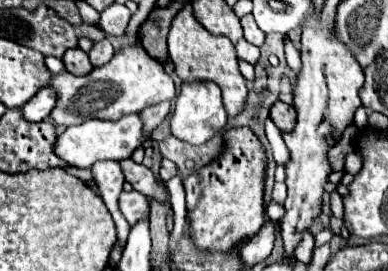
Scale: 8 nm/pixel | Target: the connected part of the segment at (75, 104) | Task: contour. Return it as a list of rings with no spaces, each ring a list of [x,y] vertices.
[[[125,47],[115,57],[103,65],[95,67],[89,75],[77,77],[67,71],[51,75],[47,87],[55,91],[55,107],[49,119],[55,125],[79,125],[87,119],[107,119],[117,121],[125,115],[139,113],[149,105],[157,105],[161,101],[171,101],[175,97],[175,85],[171,77],[165,73],[163,65],[149,57],[143,47]]]

